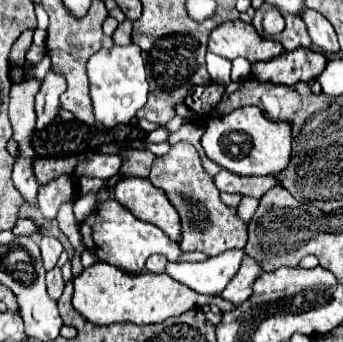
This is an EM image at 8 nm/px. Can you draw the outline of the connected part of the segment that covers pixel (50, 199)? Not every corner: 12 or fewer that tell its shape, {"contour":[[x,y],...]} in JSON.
{"contour":[[62,177],[38,191],[42,215],[56,219],[58,207],[70,201],[76,177]]}

